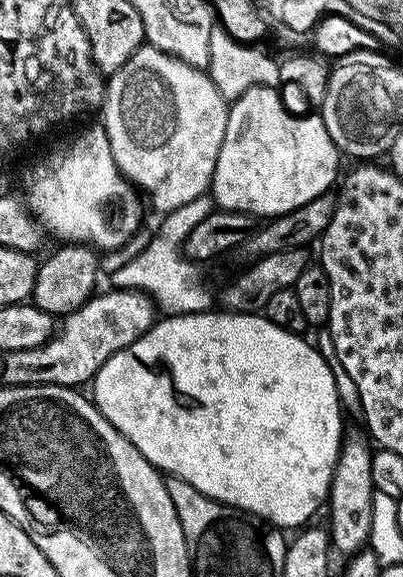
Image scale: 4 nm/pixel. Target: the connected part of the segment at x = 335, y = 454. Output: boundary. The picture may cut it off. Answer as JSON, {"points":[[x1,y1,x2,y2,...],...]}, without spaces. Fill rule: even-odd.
{"points":[[202,310,198,314,164,316,157,319,152,328,146,334,142,334,142,338,138,338,138,342,118,350,118,354,114,354,101,366,98,374,90,382,90,389,92,388,90,399,96,409,154,467,159,468,161,473,190,482,190,486,194,486,194,490,198,490,204,496,209,496,211,500,229,504,232,508,240,508,244,512,267,520,269,524,281,530,296,527,299,529,311,521,308,519,319,508,325,507,328,491,332,485,332,475,336,469,336,460,340,457,342,443,340,431,343,430,344,424,340,421,340,392,336,389,337,373,331,363,328,365,324,361,324,356,318,349,311,348,304,341,303,335,282,330,282,326,274,326,274,322,270,322,262,314,215,311]]}

